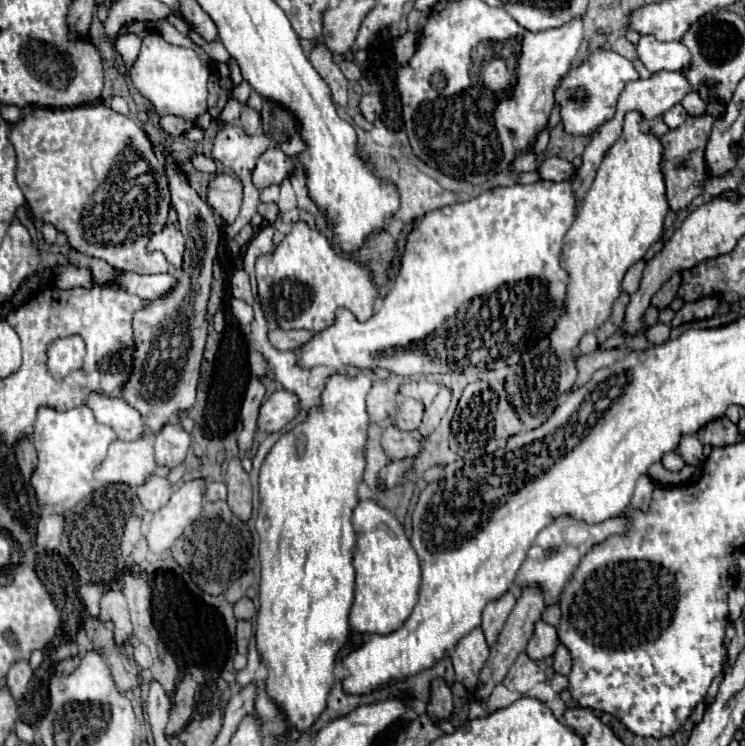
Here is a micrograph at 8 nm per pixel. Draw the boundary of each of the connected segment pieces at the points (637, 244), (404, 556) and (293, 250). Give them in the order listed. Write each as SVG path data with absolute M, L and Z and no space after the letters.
M638 112L626 114L624 120L624 132L618 138L618 142L606 152L598 174L594 178L594 184L590 186L584 202L580 204L576 212L576 220L570 226L570 230L564 236L564 246L562 246L562 256L560 256L560 266L568 272L568 290L566 290L566 302L564 310L560 314L560 320L548 332L548 336L540 338L520 360L520 364L514 364L510 368L510 374L504 380L506 396L516 408L516 414L520 416L520 422L524 424L526 430L538 428L552 416L556 410L560 396L568 392L578 376L576 368L576 352L578 344L584 334L596 332L600 324L604 324L610 314L612 314L612 304L616 298L622 294L622 278L626 270L636 264L638 260L644 258L646 250L660 240L662 230L664 230L664 218L668 214L668 202L664 194L664 178L660 172L660 160L662 160L662 144L656 136L650 136L642 130L642 116Z
M364 500L356 506L352 526L356 532L354 570L356 588L350 610L350 628L358 634L388 634L408 620L420 592L418 556L398 520L376 500Z
M296 222L272 254L258 258L256 280L270 328L276 328L278 322L278 328L282 330L304 328L322 332L332 326L338 308L350 310L356 320L368 320L374 312L374 302L380 296L372 270L354 258L336 254L326 242L326 236L306 222Z

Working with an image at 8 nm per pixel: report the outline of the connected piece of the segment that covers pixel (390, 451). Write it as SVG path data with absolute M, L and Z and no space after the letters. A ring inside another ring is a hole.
M388 426L384 430L382 436L382 446L384 452L394 458L394 460L402 460L402 458L418 458L422 452L422 442L414 440L408 432L398 430L396 426Z

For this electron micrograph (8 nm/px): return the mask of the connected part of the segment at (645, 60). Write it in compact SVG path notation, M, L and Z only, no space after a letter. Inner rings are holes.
M642 36L638 58L650 72L682 72L692 66L692 56L682 42L660 42L654 36Z

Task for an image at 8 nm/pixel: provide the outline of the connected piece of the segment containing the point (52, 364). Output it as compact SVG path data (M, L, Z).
M80 336L60 338L50 346L48 352L48 370L54 378L64 378L70 370L82 368L84 358L84 340Z

